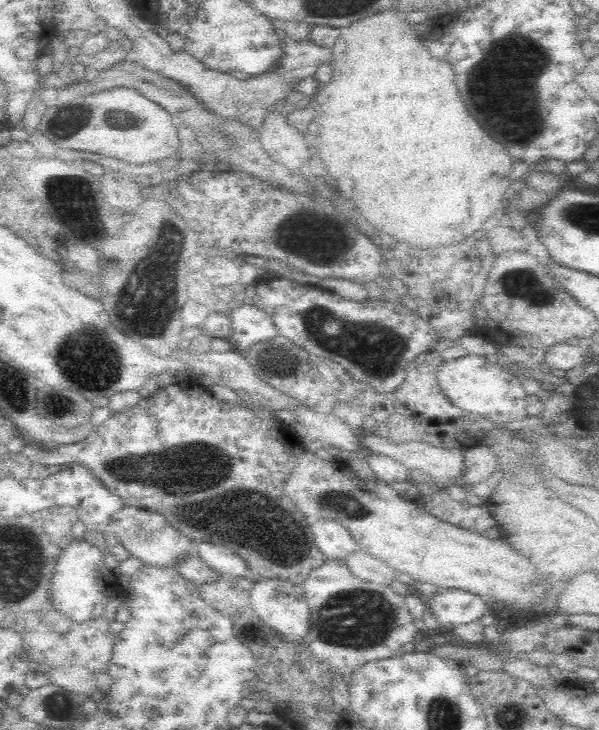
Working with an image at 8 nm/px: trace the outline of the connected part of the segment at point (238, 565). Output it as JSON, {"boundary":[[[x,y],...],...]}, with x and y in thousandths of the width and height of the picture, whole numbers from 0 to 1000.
{"boundary":[[[331,745],[331,762],[341,767],[341,773],[364,784],[367,789],[407,789],[411,773],[401,762],[394,762],[387,753],[364,748],[364,745]]]}

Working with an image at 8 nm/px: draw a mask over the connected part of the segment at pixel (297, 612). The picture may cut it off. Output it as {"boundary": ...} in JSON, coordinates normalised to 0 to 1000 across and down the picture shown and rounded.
{"boundary":[[[467,793],[441,795],[421,805],[421,836],[441,859],[451,862],[464,875],[481,882],[511,882],[514,874],[514,830],[504,816],[504,803]]]}

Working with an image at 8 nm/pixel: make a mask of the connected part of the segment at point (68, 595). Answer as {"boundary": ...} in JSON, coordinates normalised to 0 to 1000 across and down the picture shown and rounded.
{"boundary":[[[140,737],[124,740],[114,748],[114,756],[107,756],[107,762],[97,762],[93,778],[87,784],[87,803],[83,803],[87,825],[97,838],[114,841],[130,852],[140,852],[147,847],[160,847],[170,841],[180,822],[174,816],[177,800],[170,792],[160,789],[160,781],[157,781],[160,773],[170,773],[170,770],[174,770],[174,762],[167,762],[164,751],[147,745]]]}

